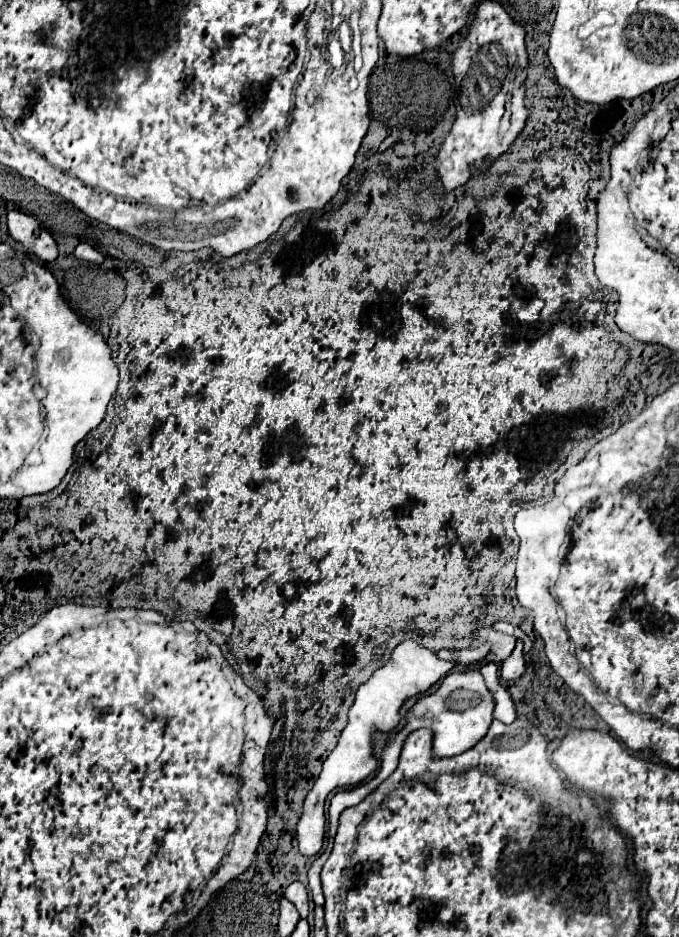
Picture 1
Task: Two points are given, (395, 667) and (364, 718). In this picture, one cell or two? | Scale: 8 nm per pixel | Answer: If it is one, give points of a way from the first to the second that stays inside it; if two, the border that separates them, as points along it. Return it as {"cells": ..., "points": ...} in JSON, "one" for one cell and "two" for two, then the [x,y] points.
{"cells":"one","points":[[378,693]]}

